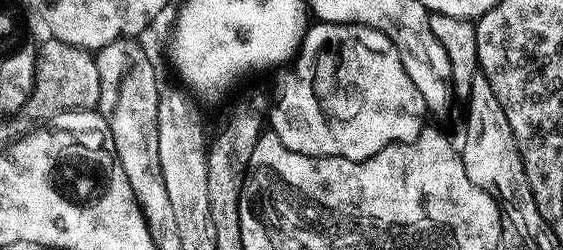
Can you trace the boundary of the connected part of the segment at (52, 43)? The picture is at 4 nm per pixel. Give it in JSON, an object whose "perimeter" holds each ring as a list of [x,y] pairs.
{"perimeter":[[[46,39],[38,49],[38,66],[34,91],[26,104],[25,116],[38,123],[50,123],[53,117],[61,118],[77,110],[97,110],[100,99],[100,71],[94,62],[95,54],[63,41]]]}

